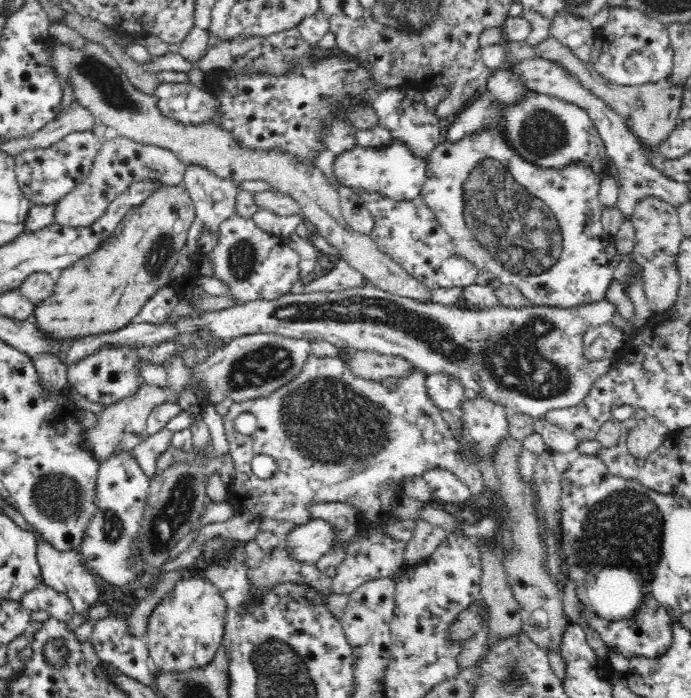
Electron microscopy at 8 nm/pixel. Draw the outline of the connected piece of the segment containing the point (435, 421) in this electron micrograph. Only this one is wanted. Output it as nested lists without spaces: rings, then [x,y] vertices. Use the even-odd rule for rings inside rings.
[[[311,354],[306,359],[304,370],[302,370],[294,380],[281,386],[278,390],[272,391],[272,394],[269,394],[266,398],[255,398],[242,401],[241,403],[232,403],[229,406],[228,413],[223,416],[225,437],[228,439],[230,447],[229,455],[233,459],[235,467],[234,477],[231,478],[234,482],[232,481],[230,488],[228,488],[230,494],[242,504],[242,508],[246,508],[246,510],[250,511],[250,513],[254,513],[254,515],[258,515],[261,518],[274,518],[274,520],[290,520],[290,522],[294,522],[294,524],[297,525],[306,524],[311,519],[311,515],[308,514],[308,506],[310,506],[312,502],[345,502],[351,504],[352,507],[358,510],[360,529],[365,530],[374,530],[374,528],[382,526],[386,520],[392,519],[391,516],[389,516],[389,511],[391,510],[390,506],[399,498],[401,494],[400,488],[404,478],[421,475],[423,472],[426,472],[426,470],[432,468],[449,470],[454,473],[456,477],[464,482],[471,494],[476,496],[478,493],[482,492],[484,488],[482,474],[480,474],[479,469],[466,455],[462,455],[462,451],[460,451],[460,447],[458,447],[458,441],[454,440],[448,422],[440,417],[440,409],[432,402],[430,395],[427,393],[425,383],[426,376],[427,374],[424,373],[424,371],[414,367],[413,370],[405,376],[389,377],[380,381],[366,381],[353,376],[345,364],[343,364],[340,357],[317,358]],[[242,413],[250,413],[256,417],[256,429],[250,435],[241,434],[233,424],[236,417]],[[259,454],[271,456],[276,463],[277,469],[269,479],[258,479],[250,471],[250,462]]]

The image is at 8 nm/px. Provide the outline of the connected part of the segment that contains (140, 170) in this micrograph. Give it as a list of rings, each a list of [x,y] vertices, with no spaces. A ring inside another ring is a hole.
[[[120,135],[111,140],[103,138],[91,165],[90,174],[72,192],[57,202],[54,220],[69,227],[89,227],[130,184],[144,181],[179,184],[183,182],[184,170],[186,164],[166,148],[137,143]]]

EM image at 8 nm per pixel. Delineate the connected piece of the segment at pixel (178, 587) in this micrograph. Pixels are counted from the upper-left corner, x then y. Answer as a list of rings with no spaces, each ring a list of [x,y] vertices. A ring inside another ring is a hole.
[[[183,577],[154,607],[146,625],[148,658],[155,674],[187,673],[215,659],[224,634],[224,599],[202,578]]]

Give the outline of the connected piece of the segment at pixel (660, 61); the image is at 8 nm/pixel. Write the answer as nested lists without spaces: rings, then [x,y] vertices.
[[[610,8],[607,22],[596,30],[589,63],[600,77],[621,87],[646,85],[670,77],[673,48],[666,25],[634,8]]]

